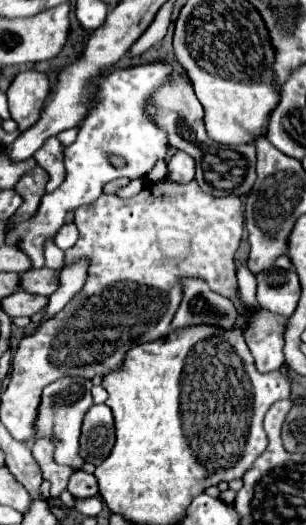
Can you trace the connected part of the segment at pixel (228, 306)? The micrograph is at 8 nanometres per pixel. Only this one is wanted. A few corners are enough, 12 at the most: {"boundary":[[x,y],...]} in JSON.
{"boundary":[[183,278],[173,330],[191,324],[237,326],[233,302],[201,278]]}

